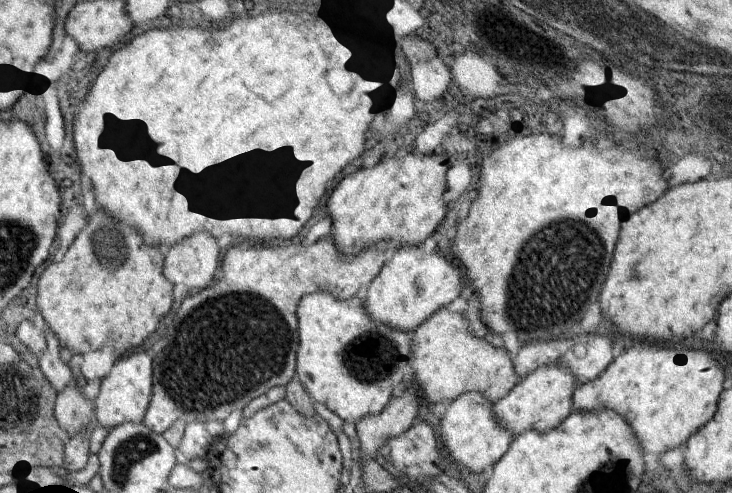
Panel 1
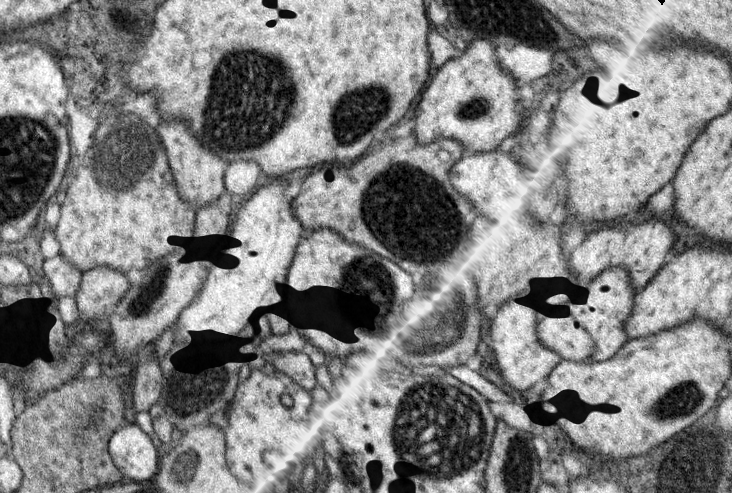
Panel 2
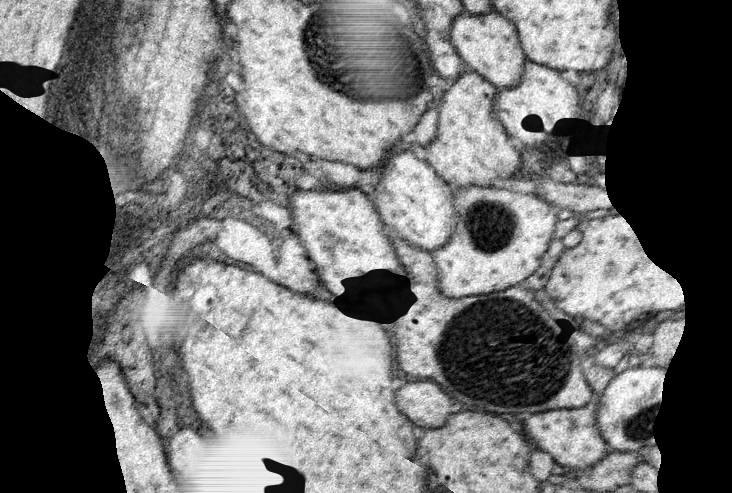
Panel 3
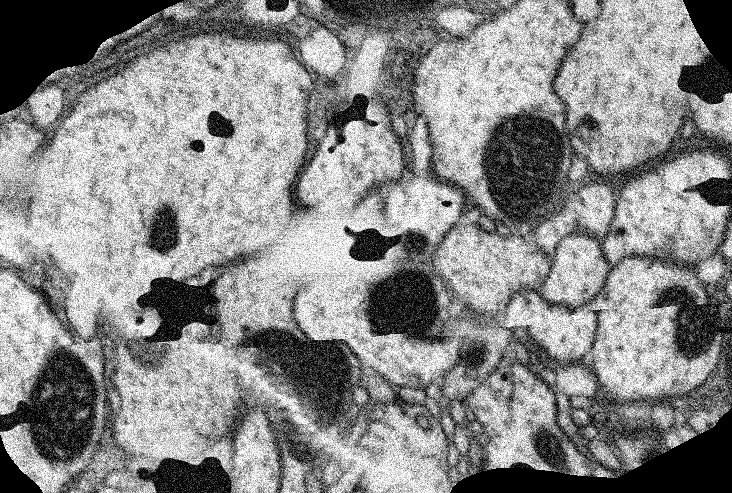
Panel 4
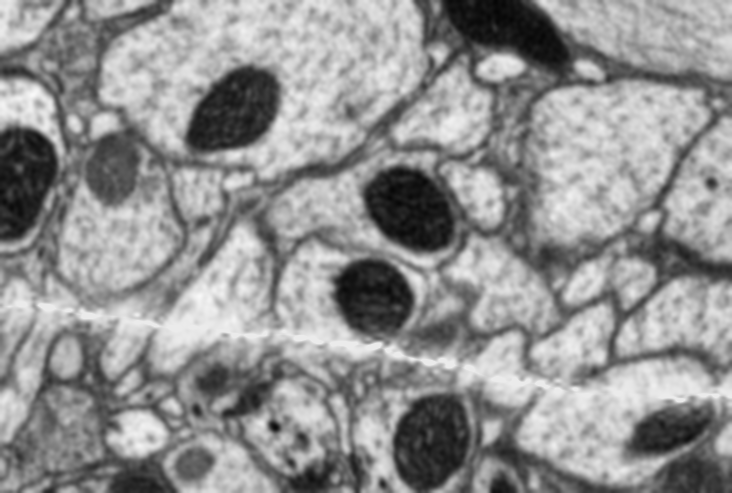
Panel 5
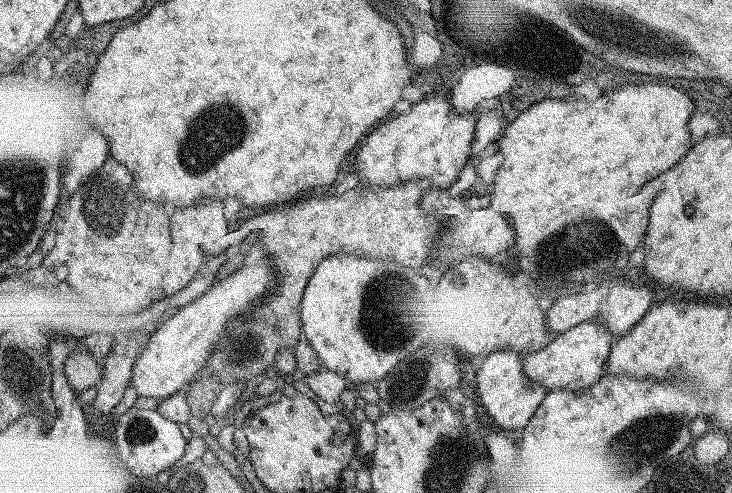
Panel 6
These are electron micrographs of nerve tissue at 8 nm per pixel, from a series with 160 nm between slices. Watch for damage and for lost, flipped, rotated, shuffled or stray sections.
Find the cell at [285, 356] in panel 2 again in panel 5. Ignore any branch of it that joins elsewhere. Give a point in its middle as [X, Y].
[311, 359]

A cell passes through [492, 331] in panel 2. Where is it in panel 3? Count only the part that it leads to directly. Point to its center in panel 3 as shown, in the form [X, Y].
[544, 105]

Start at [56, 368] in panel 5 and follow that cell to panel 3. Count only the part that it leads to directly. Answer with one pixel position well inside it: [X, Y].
[614, 471]

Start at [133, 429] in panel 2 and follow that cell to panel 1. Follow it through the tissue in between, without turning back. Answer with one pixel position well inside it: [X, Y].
[135, 463]

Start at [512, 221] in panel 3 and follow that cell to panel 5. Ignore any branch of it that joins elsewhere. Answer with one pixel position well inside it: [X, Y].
[345, 307]

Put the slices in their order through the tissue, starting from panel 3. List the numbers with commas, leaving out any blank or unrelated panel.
3, 1, 4, 6, 5, 2

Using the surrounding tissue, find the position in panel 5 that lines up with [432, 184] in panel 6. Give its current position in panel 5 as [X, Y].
[427, 173]

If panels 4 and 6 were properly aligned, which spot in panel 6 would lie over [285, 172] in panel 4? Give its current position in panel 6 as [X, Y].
[331, 154]

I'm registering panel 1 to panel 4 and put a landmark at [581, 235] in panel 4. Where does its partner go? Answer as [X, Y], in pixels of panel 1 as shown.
[571, 350]

